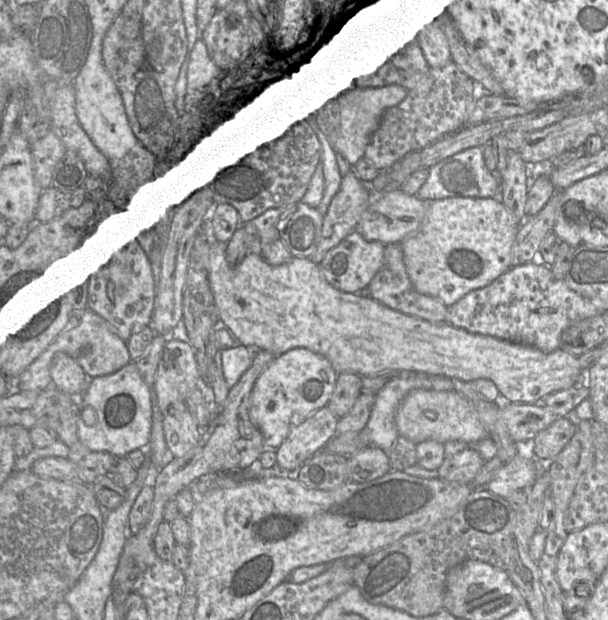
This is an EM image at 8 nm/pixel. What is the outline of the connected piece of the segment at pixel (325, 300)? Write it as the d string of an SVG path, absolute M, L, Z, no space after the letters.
M211 241L208 253L208 280L211 291L214 295L215 303L219 313L221 326L225 326L236 341L252 350L266 350L274 356L279 356L285 352L295 348L306 348L312 352L318 353L326 357L332 364L335 371L339 374L342 372L352 372L361 377L368 377L373 374L379 374L388 371L417 371L429 375L441 375L450 379L458 379L464 382L483 378L491 380L498 388L501 399L511 403L539 404L547 396L560 390L568 389L576 386L585 376L580 368L578 358L568 354L562 349L556 349L552 352L545 353L535 347L520 343L513 343L496 337L470 333L464 329L457 328L449 323L432 323L417 317L409 316L401 312L390 309L371 297L362 298L355 293L346 293L331 286L322 276L319 266L309 258L292 257L288 262L272 266L265 259L257 254L248 253L242 262L236 266L231 266L226 259L226 244L217 241Z

